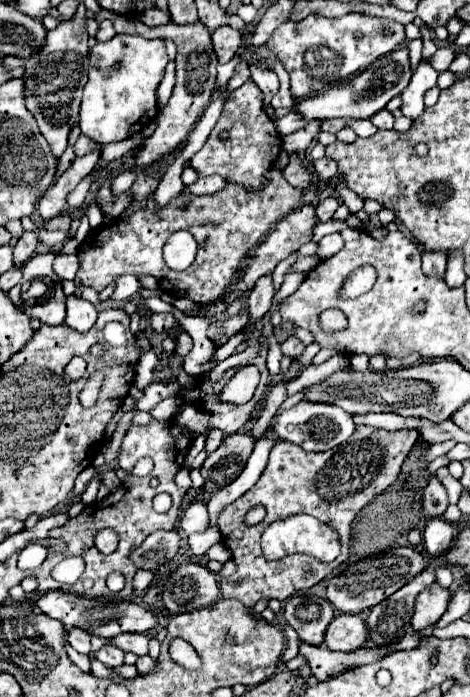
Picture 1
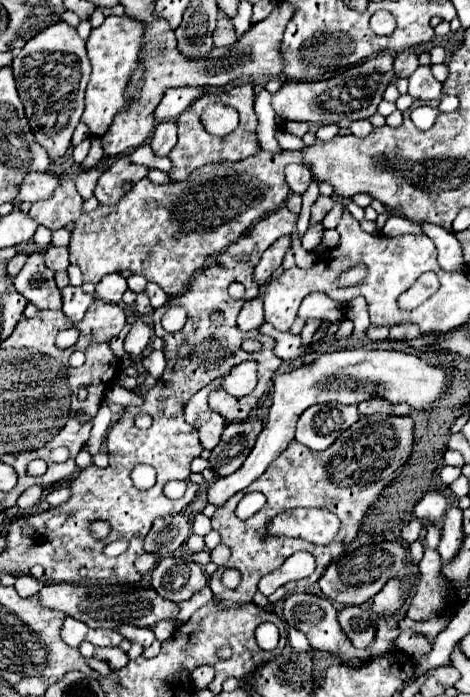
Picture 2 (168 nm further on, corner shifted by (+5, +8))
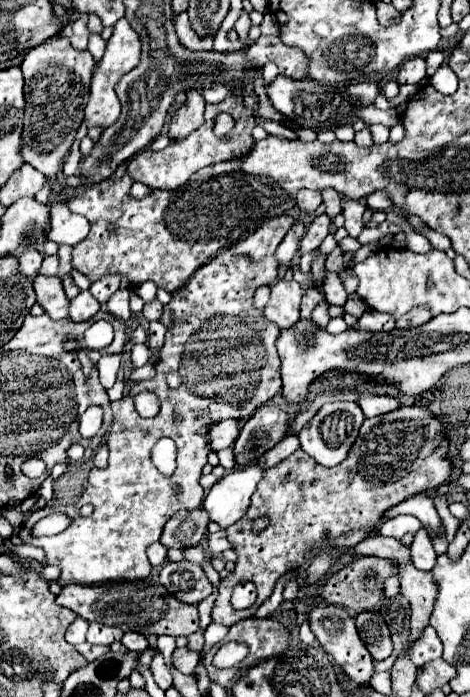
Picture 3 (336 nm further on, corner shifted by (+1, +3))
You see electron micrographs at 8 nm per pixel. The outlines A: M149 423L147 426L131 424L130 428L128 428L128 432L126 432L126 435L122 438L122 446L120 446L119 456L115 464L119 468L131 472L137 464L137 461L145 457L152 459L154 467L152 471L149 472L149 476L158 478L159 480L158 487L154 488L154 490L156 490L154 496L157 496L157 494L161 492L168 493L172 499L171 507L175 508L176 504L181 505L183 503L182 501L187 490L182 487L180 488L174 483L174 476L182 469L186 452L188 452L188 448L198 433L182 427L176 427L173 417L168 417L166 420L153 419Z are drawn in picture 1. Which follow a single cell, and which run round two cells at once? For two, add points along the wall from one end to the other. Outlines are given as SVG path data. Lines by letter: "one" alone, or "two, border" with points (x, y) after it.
A: one

